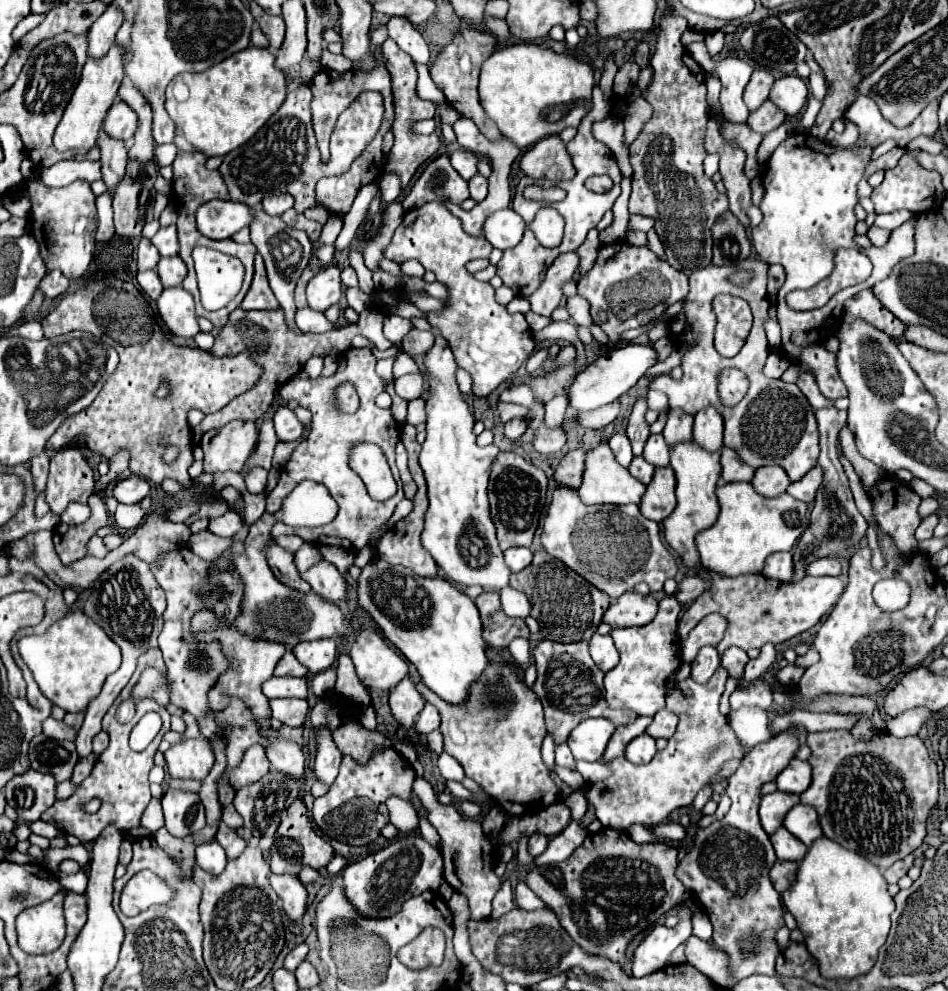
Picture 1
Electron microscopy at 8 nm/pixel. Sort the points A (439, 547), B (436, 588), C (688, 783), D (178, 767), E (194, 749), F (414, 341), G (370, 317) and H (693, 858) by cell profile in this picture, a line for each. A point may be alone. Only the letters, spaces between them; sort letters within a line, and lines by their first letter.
A
B
C
D E
F
G
H

